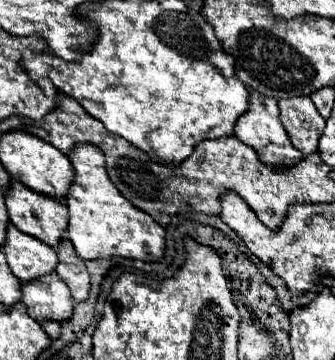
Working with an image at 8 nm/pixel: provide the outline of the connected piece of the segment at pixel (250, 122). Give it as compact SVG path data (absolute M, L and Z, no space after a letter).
M250 91L250 107L246 109L246 115L242 115L234 127L236 137L254 147L258 157L262 159L262 163L270 165L270 167L288 167L294 165L296 161L302 159L300 151L296 151L280 123L280 109L278 109L278 101L270 99L266 95L258 95L258 91Z

